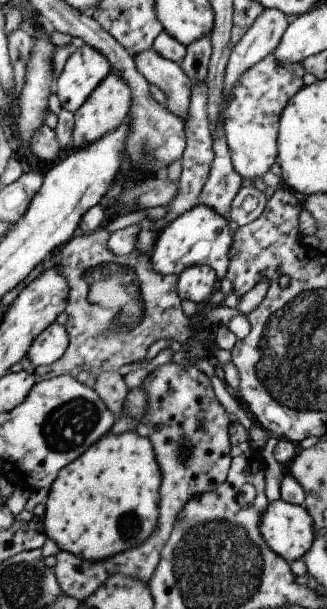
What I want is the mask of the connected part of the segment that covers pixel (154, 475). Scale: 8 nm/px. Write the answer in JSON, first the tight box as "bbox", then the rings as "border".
{"bbox":[42,430,162,561],"border":[[[140,430],[125,431],[120,435],[109,432],[78,459],[62,468],[52,482],[46,500],[46,512],[42,517],[46,536],[54,540],[61,551],[85,561],[105,561],[125,553],[144,543],[158,528],[161,483],[162,470],[149,437]]]}

